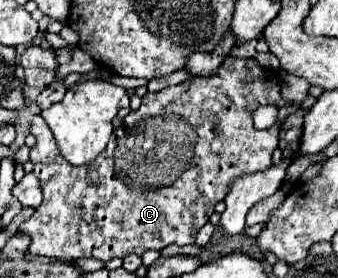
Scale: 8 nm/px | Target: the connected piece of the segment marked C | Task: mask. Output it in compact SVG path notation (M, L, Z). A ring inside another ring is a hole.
M226 56L220 68L210 76L188 78L178 86L168 86L162 92L146 92L142 96L142 106L134 110L134 118L130 118L130 126L134 122L158 122L166 134L170 130L194 130L194 150L190 150L190 166L182 166L182 174L178 174L178 182L174 186L162 186L162 190L130 190L118 174L114 174L114 150L104 150L94 162L86 166L70 166L60 154L54 136L42 116L34 116L30 122L30 132L36 136L36 144L30 150L30 160L34 162L34 174L40 178L40 186L44 192L42 204L34 210L34 214L20 226L22 232L28 232L32 238L30 250L26 254L28 260L36 256L46 256L60 262L70 262L82 256L90 256L102 262L112 258L124 258L126 254L142 256L146 250L162 250L170 244L186 246L192 244L196 232L208 222L214 212L214 206L224 200L228 192L228 184L248 172L266 170L272 164L272 152L278 146L278 130L280 124L290 116L298 106L288 106L280 96L280 82L274 70L262 68L254 58L234 58ZM274 104L280 114L274 126L266 130L256 130L252 122L252 112L258 106Z

